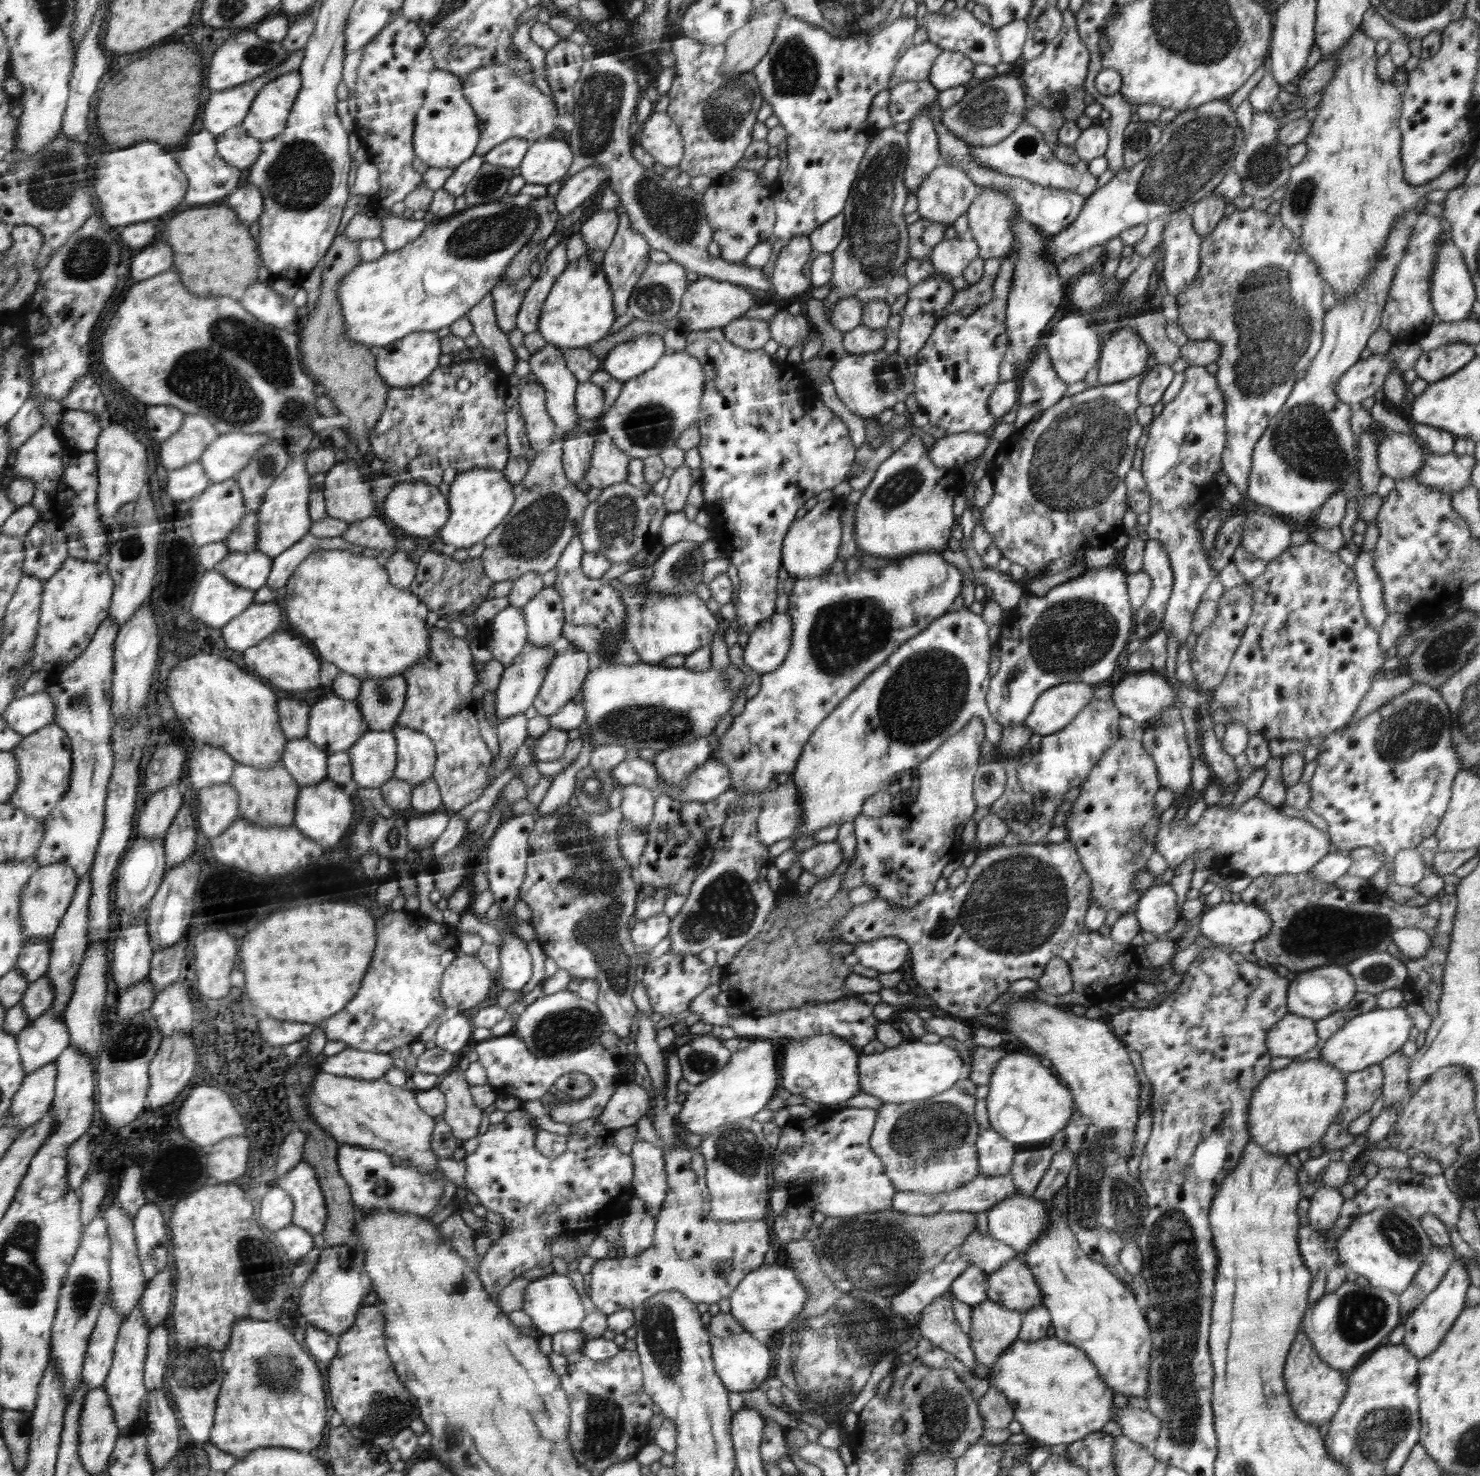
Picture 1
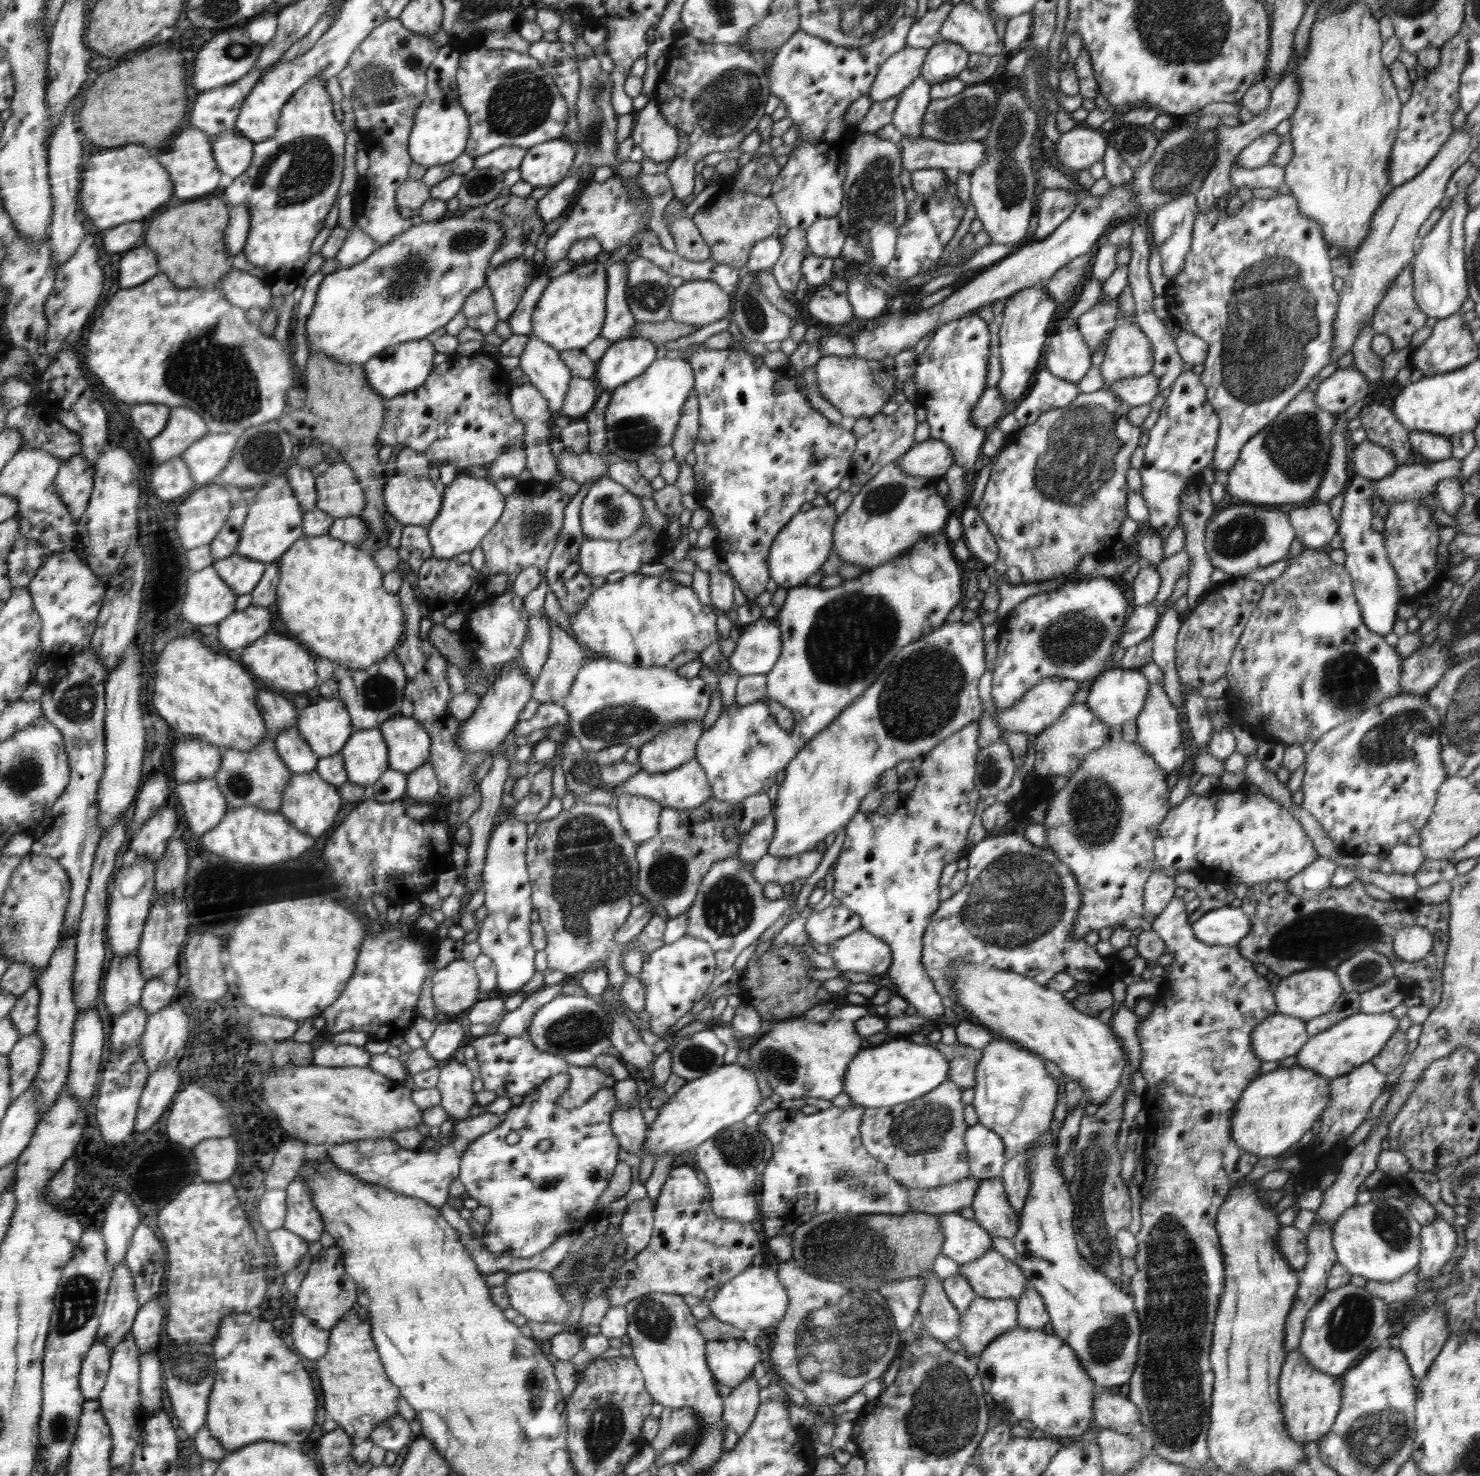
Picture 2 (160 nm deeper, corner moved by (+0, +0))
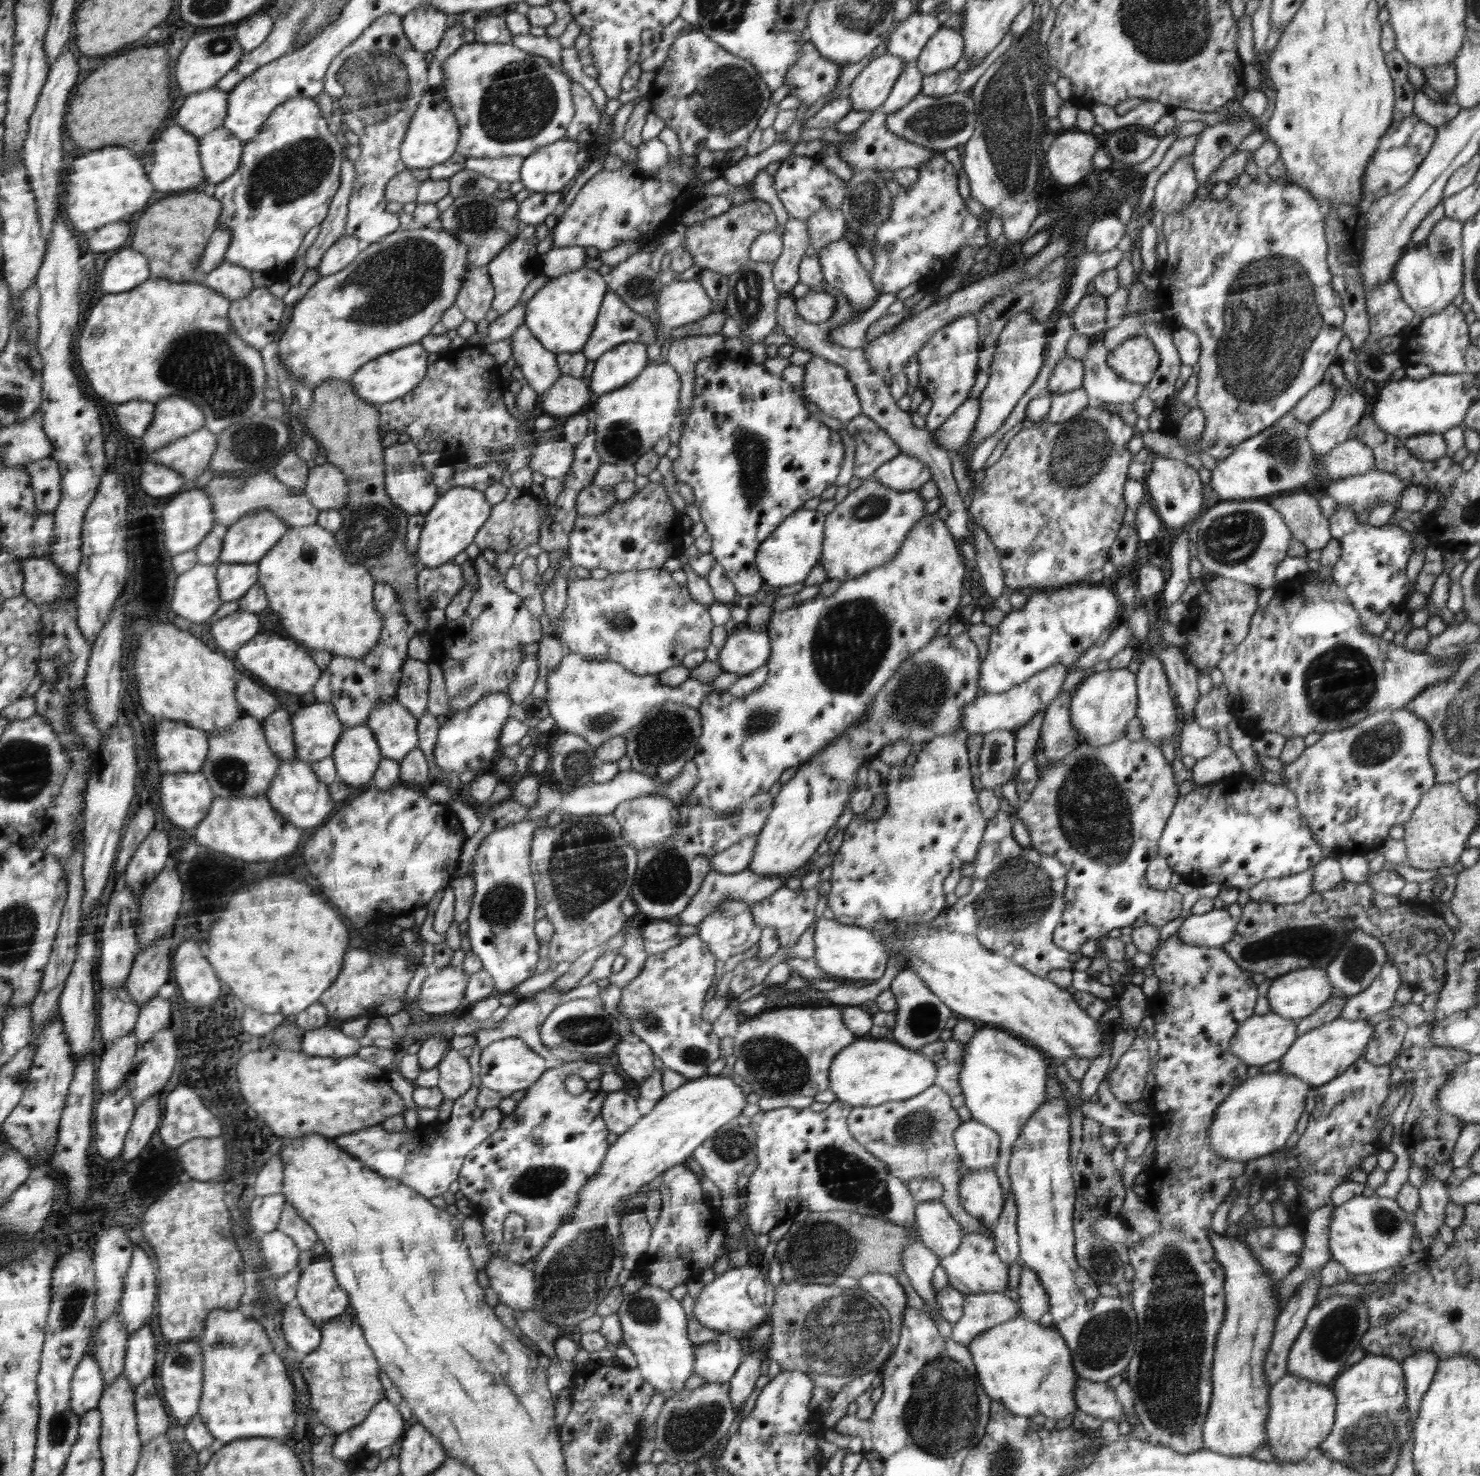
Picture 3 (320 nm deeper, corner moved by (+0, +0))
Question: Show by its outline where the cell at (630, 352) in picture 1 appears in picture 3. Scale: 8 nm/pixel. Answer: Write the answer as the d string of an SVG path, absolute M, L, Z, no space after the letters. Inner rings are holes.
M640 342L623 343L602 354L587 381L593 399L613 393L636 380L648 364L646 346Z

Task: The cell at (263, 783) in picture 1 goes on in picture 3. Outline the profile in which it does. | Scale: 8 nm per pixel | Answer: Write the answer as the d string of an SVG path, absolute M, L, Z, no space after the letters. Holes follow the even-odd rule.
M244 714L228 730L209 733L209 752L201 773L205 774L213 793L222 798L264 796L280 768L281 759L266 739L262 720Z

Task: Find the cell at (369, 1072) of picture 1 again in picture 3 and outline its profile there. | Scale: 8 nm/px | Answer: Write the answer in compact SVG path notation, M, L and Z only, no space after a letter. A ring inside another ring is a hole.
M330 1026L306 1031L300 1041L301 1051L315 1057L352 1057L360 1047L358 1039Z

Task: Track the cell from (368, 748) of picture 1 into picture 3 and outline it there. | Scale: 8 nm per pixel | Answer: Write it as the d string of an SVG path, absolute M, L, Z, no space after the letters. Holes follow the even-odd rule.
M365 724L345 727L330 756L337 780L348 785L370 782L384 758L376 735Z

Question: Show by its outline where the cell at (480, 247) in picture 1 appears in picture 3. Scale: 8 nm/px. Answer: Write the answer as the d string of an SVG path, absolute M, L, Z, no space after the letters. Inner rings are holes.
M420 227L414 230L398 231L398 234L389 234L382 240L372 243L369 247L361 250L358 256L336 274L319 278L316 284L313 284L307 289L306 295L294 304L290 324L286 328L286 332L282 334L280 342L278 342L278 357L286 367L286 377L292 378L294 381L302 381L310 387L318 387L322 382L335 378L336 380L351 380L353 375L364 364L374 361L382 354L391 353L397 349L403 349L405 346L414 345L423 341L431 334L432 327L441 322L444 314L454 306L458 292L462 290L462 284L468 274L468 243L461 241L458 235L453 234L453 231L448 230L433 230L428 227Z

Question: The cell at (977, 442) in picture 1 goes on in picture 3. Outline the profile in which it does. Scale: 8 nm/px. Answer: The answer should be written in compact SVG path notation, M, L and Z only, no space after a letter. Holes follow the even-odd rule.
M902 453L882 464L872 476L872 479L892 490L910 490L911 492L917 492L931 478L930 469L920 462L920 459Z

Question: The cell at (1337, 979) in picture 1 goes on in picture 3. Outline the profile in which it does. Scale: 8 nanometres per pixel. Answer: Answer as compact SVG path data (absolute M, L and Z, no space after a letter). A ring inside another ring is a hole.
M1312 966L1273 979L1267 993L1269 1010L1299 1020L1312 1014L1334 993L1327 971Z

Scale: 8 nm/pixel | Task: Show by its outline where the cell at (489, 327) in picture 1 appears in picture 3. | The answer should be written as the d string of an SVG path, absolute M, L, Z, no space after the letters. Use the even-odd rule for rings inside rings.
M471 267L455 304L466 319L477 325L490 310L494 295L494 287L486 269Z

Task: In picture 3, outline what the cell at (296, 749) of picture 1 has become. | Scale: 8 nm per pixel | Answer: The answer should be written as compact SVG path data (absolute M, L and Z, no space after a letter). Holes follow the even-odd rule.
M280 708L262 721L269 746L281 760L297 759L291 715Z

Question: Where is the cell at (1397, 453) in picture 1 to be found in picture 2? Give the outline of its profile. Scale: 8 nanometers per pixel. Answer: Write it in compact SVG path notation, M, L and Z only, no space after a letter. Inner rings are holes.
M1368 440L1354 444L1348 451L1348 458L1352 475L1372 480L1386 478L1388 474L1392 475L1394 470L1400 468L1394 453L1389 448Z

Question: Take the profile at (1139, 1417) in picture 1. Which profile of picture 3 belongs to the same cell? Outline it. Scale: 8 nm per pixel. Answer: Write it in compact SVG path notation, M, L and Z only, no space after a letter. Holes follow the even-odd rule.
M1078 1376L1074 1387L1074 1400L1081 1413L1120 1424L1124 1418L1122 1403L1115 1390L1107 1383L1092 1382Z

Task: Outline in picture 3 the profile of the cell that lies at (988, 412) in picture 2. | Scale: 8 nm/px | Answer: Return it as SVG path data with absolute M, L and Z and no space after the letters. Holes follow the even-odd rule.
M969 399L954 411L932 434L935 443L942 449L962 449L974 430L982 405L978 399Z

